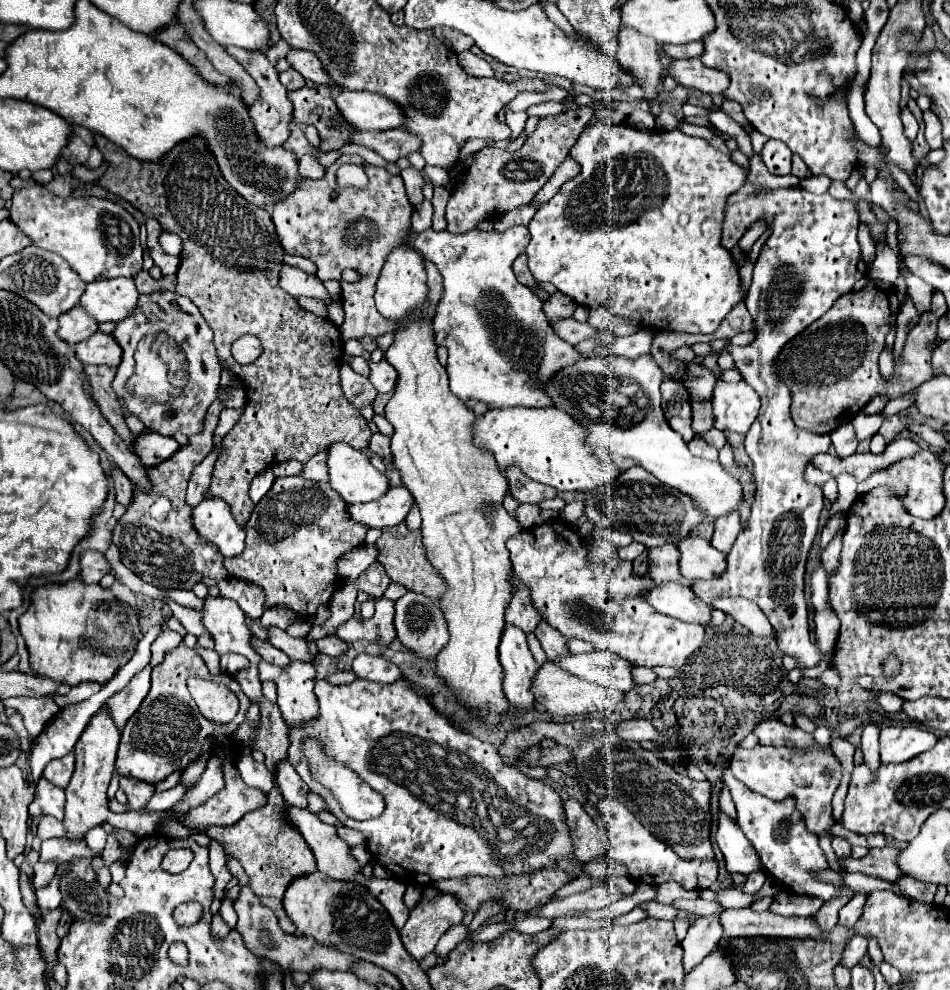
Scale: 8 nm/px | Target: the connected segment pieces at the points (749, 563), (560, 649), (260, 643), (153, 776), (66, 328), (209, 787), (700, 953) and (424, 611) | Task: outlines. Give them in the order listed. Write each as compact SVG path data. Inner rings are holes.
M744 184L736 194L728 198L726 220L722 228L722 246L726 250L732 250L742 238L742 234L758 220L764 220L772 232L758 256L756 270L754 270L754 284L750 286L748 296L744 300L750 316L754 318L756 338L748 346L732 346L736 368L740 370L742 378L760 394L760 400L762 400L758 420L752 424L750 432L746 434L746 452L754 464L756 494L754 494L752 514L748 518L748 524L738 534L730 554L726 556L726 562L728 562L726 572L722 576L716 576L714 580L694 580L692 590L708 606L712 606L712 602L722 596L740 596L740 598L756 602L760 610L768 616L770 624L774 626L780 650L784 654L798 656L800 668L812 668L814 664L820 662L822 654L818 646L812 646L810 634L808 634L808 606L806 606L806 596L804 596L804 574L806 574L806 562L808 562L810 548L818 534L818 518L820 518L820 512L824 510L824 494L820 486L804 480L804 468L812 454L828 450L830 436L812 434L794 424L794 420L790 418L790 390L776 376L774 358L778 356L778 352L788 340L792 340L796 334L808 328L814 320L818 320L834 304L838 296L848 294L854 288L860 274L864 278L868 270L862 262L860 246L856 240L860 220L854 208L854 200L836 200L828 192L812 194L800 186L766 188L766 186L756 186L756 184Z
M544 620L538 624L538 628L534 630L534 634L540 640L540 644L542 644L548 660L556 660L562 654L568 654L566 638L556 628L550 628L550 624L546 624Z
M254 638L254 650L260 654L262 660L266 660L270 664L276 664L276 666L288 666L288 662L290 662L290 658L284 652L280 652L278 648L274 648L266 640Z
M180 644L172 652L168 652L164 656L164 662L154 666L152 672L154 672L152 688L150 688L148 696L144 698L138 712L128 720L126 728L122 730L122 740L120 740L118 758L116 758L116 770L120 776L132 776L132 778L148 780L148 782L156 784L158 780L164 780L174 770L186 768L188 762L198 758L198 752L208 738L210 740L214 738L218 742L220 750L216 750L216 752L224 752L226 748L230 748L230 744L232 744L230 736L244 722L246 712L250 708L250 700L246 698L240 684L232 676L228 676L228 674L212 676L208 672L204 660L200 658L200 654L194 648L188 648L186 644ZM190 676L210 678L214 682L220 682L220 684L226 684L228 688L232 688L240 700L240 710L238 710L236 718L228 724L216 724L216 722L206 720L200 714L196 702L192 700L192 696L188 692L186 680Z
M74 306L70 312L62 314L58 322L58 338L68 342L70 346L76 346L78 342L90 338L98 330L98 322L92 316L88 316L80 306Z
M210 756L208 766L206 766L202 778L198 780L196 788L192 788L190 792L186 792L186 796L182 798L182 802L176 804L172 808L172 812L188 812L188 810L204 804L210 796L214 796L216 792L222 790L222 784L224 784L222 756Z
M718 914L698 918L694 926L690 926L686 938L682 940L684 948L684 972L698 966L714 948L718 948L718 940L722 938L722 926L718 924Z
M410 590L400 598L400 604L396 604L394 626L398 632L398 640L422 658L436 658L450 638L446 630L446 618L442 616L442 608L438 608L438 604L430 602L426 596Z

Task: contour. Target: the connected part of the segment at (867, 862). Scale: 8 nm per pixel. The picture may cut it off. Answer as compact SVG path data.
M884 846L884 848L870 848L868 856L854 860L854 858L840 858L838 864L842 870L846 872L862 872L866 876L874 876L874 878L882 878L882 880L896 880L902 876L900 868L896 866L896 856L898 856L898 848L892 846Z

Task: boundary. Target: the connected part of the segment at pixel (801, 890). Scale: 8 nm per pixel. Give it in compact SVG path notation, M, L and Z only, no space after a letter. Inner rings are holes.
M722 760L720 768L724 772L724 782L730 788L732 800L736 804L738 824L742 826L746 838L756 848L762 866L768 870L768 874L778 878L784 884L784 888L794 894L808 894L820 900L834 900L838 896L838 888L834 888L832 884L822 884L812 876L814 870L829 869L830 865L822 848L818 846L818 836L804 828L802 816L796 810L794 800L788 798L782 802L772 802L764 796L758 796L756 792L750 792L740 780L734 778L728 760Z

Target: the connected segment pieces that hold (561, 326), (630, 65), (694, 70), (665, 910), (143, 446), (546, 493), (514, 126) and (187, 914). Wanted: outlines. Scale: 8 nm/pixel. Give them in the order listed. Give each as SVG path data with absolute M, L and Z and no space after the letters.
M572 316L554 322L552 328L554 328L554 332L556 332L562 340L566 340L568 344L574 344L574 346L576 346L578 342L582 342L582 340L592 338L592 336L598 334L596 328L592 328L590 324L582 324L582 322L578 322L578 320L574 320Z
M620 28L620 34L618 34L618 62L632 76L640 78L638 86L644 90L644 94L648 98L648 104L652 108L652 100L656 96L656 88L658 88L658 82L662 78L662 66L660 66L660 56L658 56L658 42L654 38L638 34L632 28Z
M690 58L690 60L672 60L666 76L674 78L678 84L686 86L686 88L698 88L706 94L714 94L714 92L724 92L730 84L728 74L714 70L714 68L706 68L700 58Z
M648 900L648 902L640 902L640 908L654 918L664 918L664 920L674 920L678 910L674 906L668 904L656 904L656 900Z
M142 432L136 436L132 448L144 466L158 466L160 462L170 458L180 448L180 444L172 436L158 436L156 432Z
M508 468L506 476L508 476L510 492L524 504L538 504L544 498L554 498L556 496L556 488L550 488L546 484L538 484L534 480L530 480L518 468Z
M506 112L506 122L508 122L508 128L511 130L509 138L512 141L514 141L516 136L524 130L526 120L528 120L528 114L526 114L526 112L518 112L518 114L514 114L514 112Z
M198 902L181 904L174 910L174 918L178 924L194 924L203 914L203 908Z

